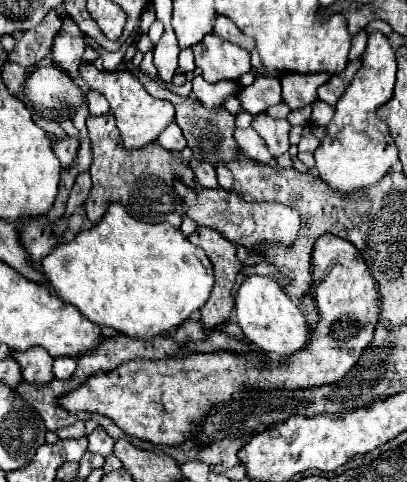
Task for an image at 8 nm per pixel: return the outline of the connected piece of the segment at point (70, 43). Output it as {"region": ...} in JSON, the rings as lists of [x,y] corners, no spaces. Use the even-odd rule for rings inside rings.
{"region":[[[63,18],[63,32],[55,36],[55,44],[51,48],[51,56],[63,70],[69,72],[71,78],[79,78],[79,64],[85,52],[85,34],[79,32],[79,26],[71,18]]]}

